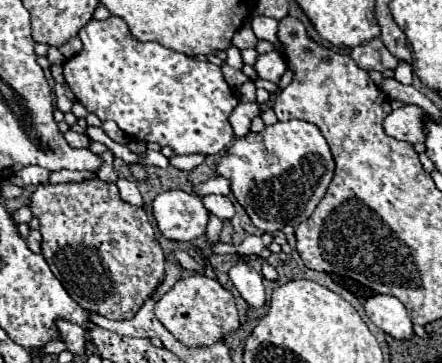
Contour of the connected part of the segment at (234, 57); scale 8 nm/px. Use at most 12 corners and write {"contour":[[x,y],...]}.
{"contour":[[230,46],[226,64],[242,70],[244,62],[240,50],[236,46]]}

